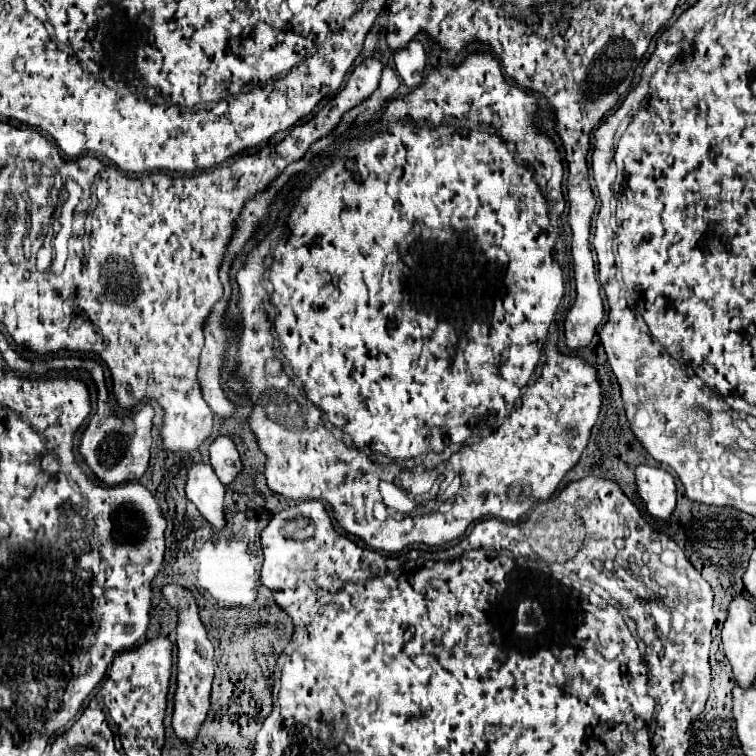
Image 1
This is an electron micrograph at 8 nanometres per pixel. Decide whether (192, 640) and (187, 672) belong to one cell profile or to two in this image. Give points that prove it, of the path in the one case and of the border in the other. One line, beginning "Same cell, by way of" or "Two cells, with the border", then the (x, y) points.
Same cell, by way of (186, 656)

